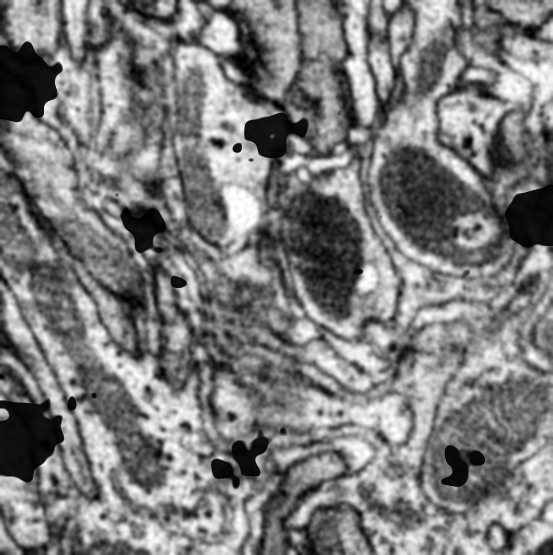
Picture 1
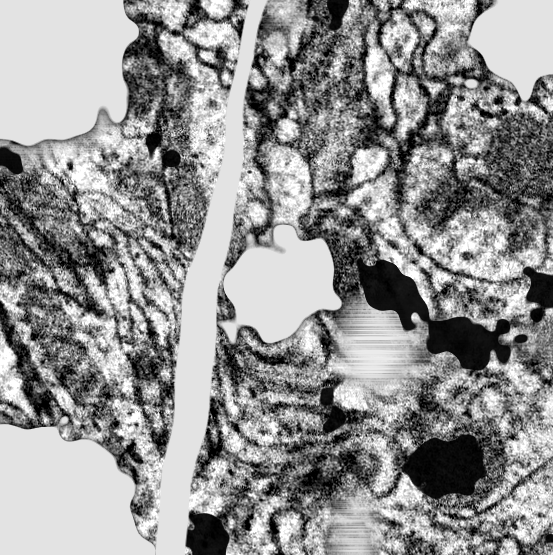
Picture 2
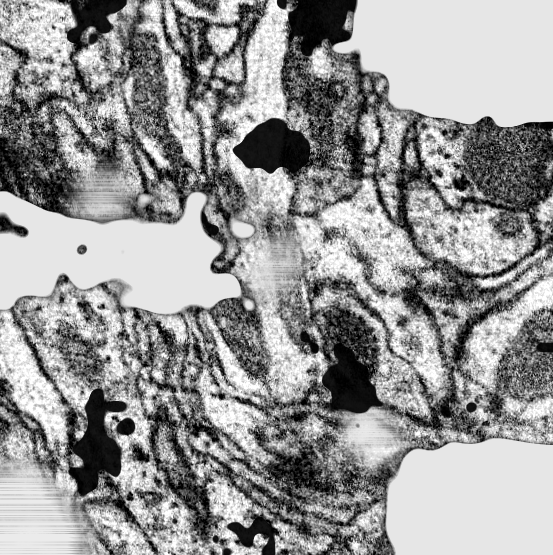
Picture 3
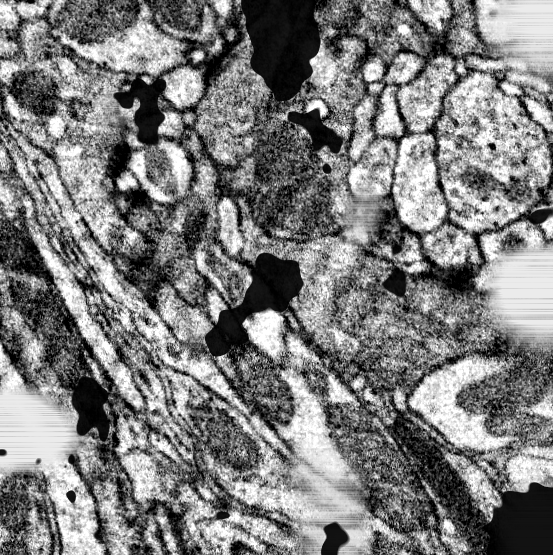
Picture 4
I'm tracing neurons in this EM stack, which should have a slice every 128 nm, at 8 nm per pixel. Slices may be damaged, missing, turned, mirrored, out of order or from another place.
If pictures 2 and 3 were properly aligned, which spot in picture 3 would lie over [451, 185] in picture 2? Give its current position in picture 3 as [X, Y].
[431, 183]

